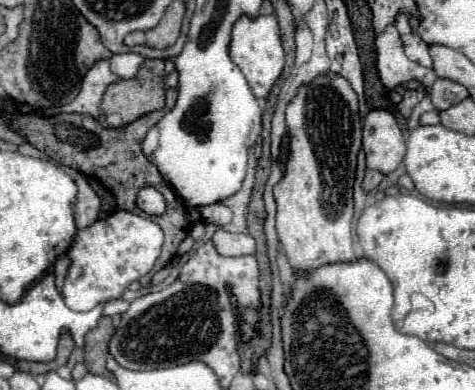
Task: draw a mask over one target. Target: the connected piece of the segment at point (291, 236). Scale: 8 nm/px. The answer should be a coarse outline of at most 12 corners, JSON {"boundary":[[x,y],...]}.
{"boundary":[[318,75],[286,107],[274,187],[292,269],[354,261],[358,97]]}

